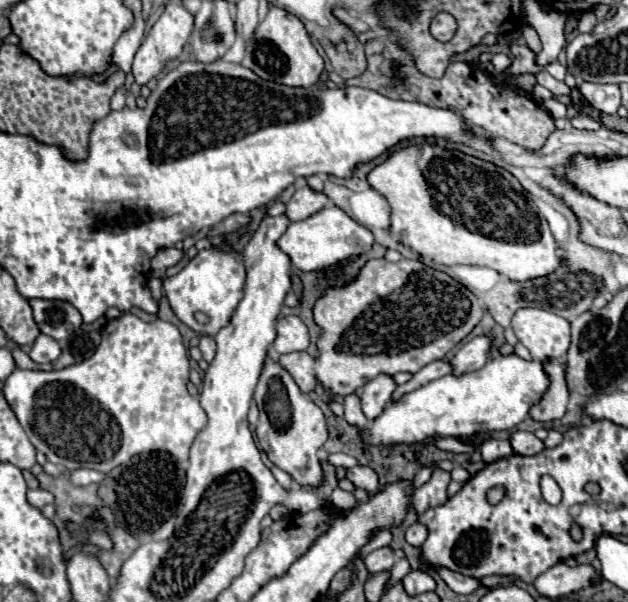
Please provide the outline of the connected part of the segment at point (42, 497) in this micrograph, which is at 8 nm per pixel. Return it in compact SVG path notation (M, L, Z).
M40 488L40 490L30 490L30 492L28 492L28 502L30 502L32 506L42 508L42 506L54 502L54 494L48 492L48 490L42 490L42 488Z

